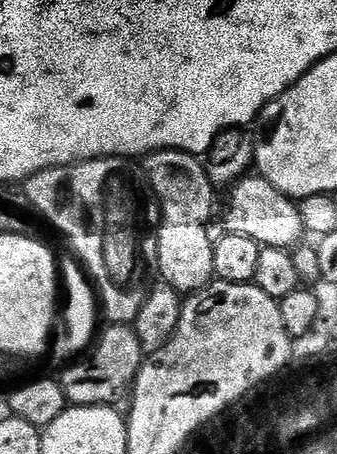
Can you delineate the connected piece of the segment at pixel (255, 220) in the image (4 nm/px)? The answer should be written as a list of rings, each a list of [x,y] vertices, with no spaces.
[[[246,174],[232,185],[229,205],[225,208],[223,228],[225,232],[247,234],[247,238],[255,238],[266,248],[296,249],[301,239],[306,239],[307,233],[303,226],[301,209],[290,197],[275,190],[271,182],[267,182],[260,174]]]

